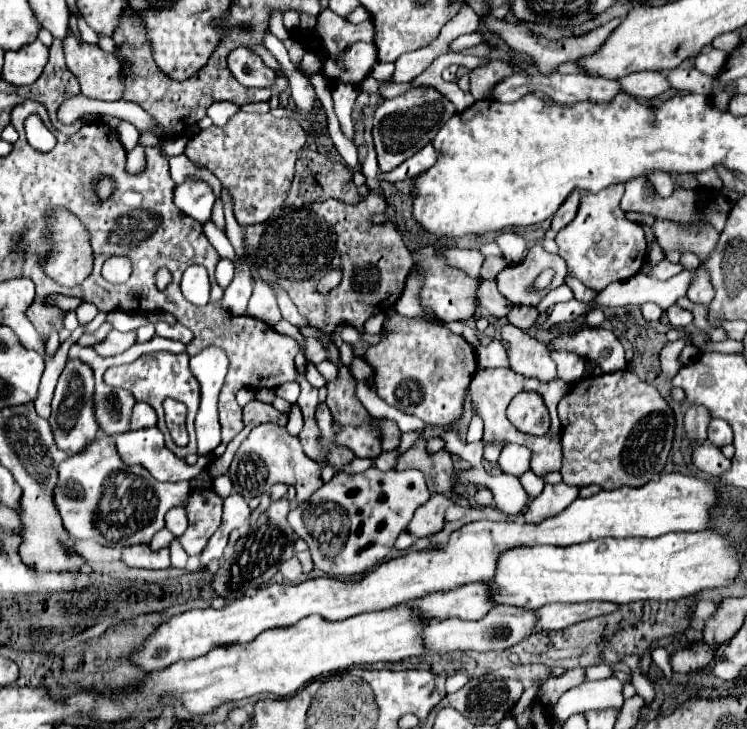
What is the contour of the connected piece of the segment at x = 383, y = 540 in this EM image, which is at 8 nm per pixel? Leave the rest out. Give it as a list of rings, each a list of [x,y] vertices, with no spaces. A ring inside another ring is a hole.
[[[371,467],[363,473],[339,473],[321,489],[317,489],[311,499],[299,503],[289,513],[289,525],[293,531],[309,545],[313,563],[329,577],[353,577],[377,565],[393,551],[393,543],[401,531],[405,531],[407,523],[411,521],[415,509],[423,505],[431,497],[421,471],[407,469],[407,471],[379,471]]]

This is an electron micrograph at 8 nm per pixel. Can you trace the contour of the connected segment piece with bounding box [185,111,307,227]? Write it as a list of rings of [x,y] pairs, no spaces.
[[[239,111],[235,117],[231,117],[231,121],[225,127],[209,127],[199,131],[199,135],[195,135],[187,147],[185,147],[185,155],[197,165],[203,167],[207,171],[211,171],[221,185],[229,191],[231,199],[233,199],[233,211],[235,211],[235,219],[241,227],[245,225],[255,225],[255,223],[263,223],[267,221],[273,211],[277,207],[283,205],[283,201],[289,195],[291,189],[291,181],[293,181],[293,173],[295,173],[295,163],[299,159],[299,151],[303,149],[307,141],[307,133],[303,131],[303,127],[293,121],[293,119],[277,119],[271,113],[265,115],[257,115],[257,113],[243,113]]]

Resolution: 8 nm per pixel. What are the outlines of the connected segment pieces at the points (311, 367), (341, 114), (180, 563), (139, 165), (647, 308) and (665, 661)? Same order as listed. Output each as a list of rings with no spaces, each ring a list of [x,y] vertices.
[[[307,361],[306,379],[315,388],[319,389],[325,386],[326,382],[323,376],[318,372],[314,363]]]
[[[337,85],[333,89],[333,105],[335,113],[339,117],[343,133],[353,139],[353,119],[351,119],[351,107],[355,103],[355,97],[359,93],[359,85]]]
[[[173,539],[173,543],[169,545],[169,551],[171,551],[171,565],[177,569],[185,569],[189,555],[183,551],[183,547],[179,545],[177,539]]]
[[[138,144],[133,150],[127,152],[127,169],[129,171],[142,171],[145,168],[146,160],[144,155],[145,147]]]
[[[645,303],[645,305],[641,305],[641,313],[643,313],[643,319],[645,321],[657,321],[659,317],[661,317],[661,309],[655,305],[655,303]]]
[[[657,647],[657,649],[653,651],[653,661],[655,661],[655,665],[662,670],[666,680],[669,681],[673,674],[673,670],[670,665],[671,654],[667,653],[663,647]]]

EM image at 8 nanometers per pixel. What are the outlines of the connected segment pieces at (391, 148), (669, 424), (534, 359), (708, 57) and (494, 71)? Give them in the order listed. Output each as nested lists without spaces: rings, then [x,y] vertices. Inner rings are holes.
[[[413,87],[401,97],[385,99],[373,115],[371,129],[381,171],[395,169],[405,159],[413,157],[419,149],[423,149],[427,143],[431,143],[433,135],[437,135],[441,125],[447,123],[447,119],[451,119],[455,113],[457,113],[455,105],[445,95],[429,87]]]
[[[623,369],[600,376],[583,377],[575,381],[569,389],[571,391],[559,401],[557,407],[561,419],[561,445],[563,445],[561,475],[567,485],[583,487],[597,483],[603,489],[617,489],[623,485],[641,487],[663,471],[673,443],[675,417],[667,401],[653,385],[641,381],[635,373]]]
[[[507,323],[501,329],[501,339],[509,341],[507,347],[507,359],[509,359],[509,367],[517,373],[523,375],[535,375],[537,379],[549,383],[553,379],[557,379],[557,371],[555,371],[555,363],[547,351],[547,345],[537,341],[535,337],[531,337],[529,333],[525,333],[511,323]]]
[[[711,49],[711,51],[705,51],[701,55],[695,57],[695,69],[707,73],[707,75],[719,75],[727,57],[731,53],[727,51],[721,51],[721,49]]]
[[[493,59],[489,65],[485,67],[479,67],[479,69],[473,69],[471,71],[471,95],[475,99],[485,99],[485,97],[491,97],[493,93],[493,87],[497,83],[501,83],[501,79],[507,79],[509,75],[513,75],[513,69],[503,63],[503,61],[497,61]]]

